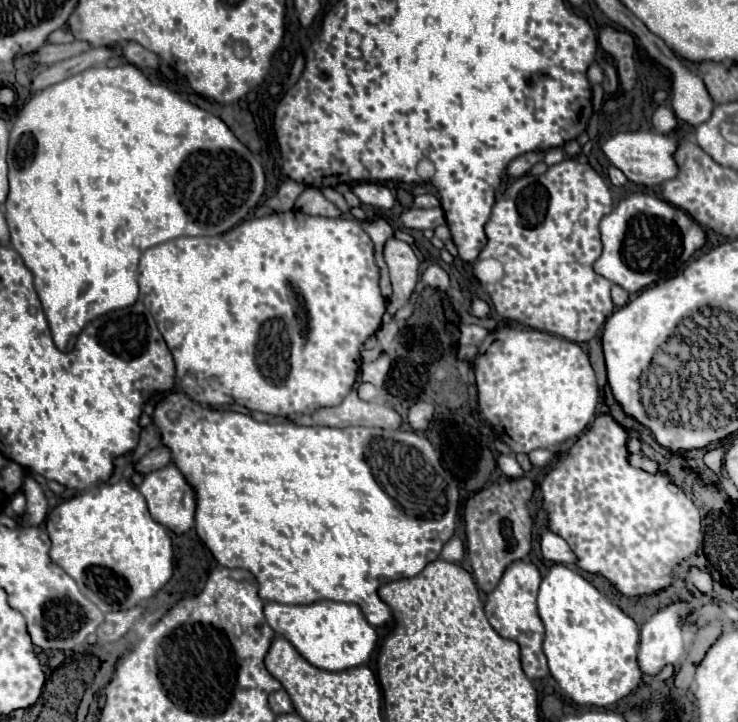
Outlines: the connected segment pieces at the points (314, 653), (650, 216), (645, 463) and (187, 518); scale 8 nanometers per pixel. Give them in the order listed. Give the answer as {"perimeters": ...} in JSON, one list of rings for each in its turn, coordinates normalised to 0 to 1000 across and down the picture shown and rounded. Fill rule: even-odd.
{"perimeters":[[[[434,831],[425,837],[377,837],[360,834],[358,853],[366,870],[396,889],[396,895],[428,925],[458,931],[480,922],[491,922],[501,914],[512,881],[507,867],[499,864],[491,845],[482,837]]],[[[870,266],[846,274],[818,299],[813,324],[818,346],[805,374],[851,404],[867,404],[881,393],[916,382],[930,368],[932,357],[957,338],[954,319],[927,291]]],[[[854,607],[851,615],[848,615],[848,620],[851,620],[851,626],[854,626],[851,637],[854,637],[854,643],[856,643],[859,648],[870,648],[870,651],[875,651],[875,654],[881,654],[881,657],[897,651],[897,645],[894,645],[889,637],[883,637],[883,634],[870,623],[867,609]]],[[[236,643],[198,657],[195,668],[192,668],[192,684],[195,684],[198,695],[201,695],[206,717],[214,726],[220,726],[222,731],[228,731],[236,740],[249,740],[249,737],[255,737],[260,731],[260,726],[263,726],[263,706],[266,706],[263,679],[257,676],[252,662],[241,654],[241,648]]]]}

